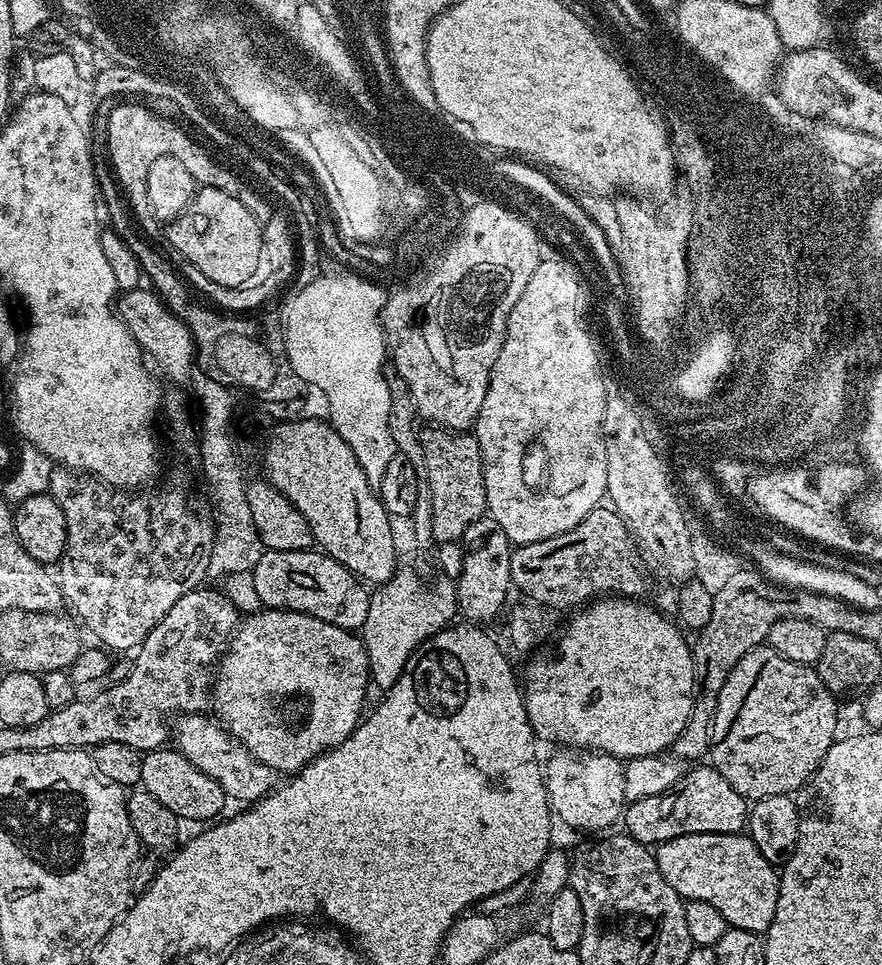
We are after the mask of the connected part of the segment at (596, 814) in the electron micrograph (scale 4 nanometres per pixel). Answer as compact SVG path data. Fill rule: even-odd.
M562 746L549 755L544 766L549 807L555 817L578 830L602 830L623 815L626 806L626 775L623 761L604 752Z

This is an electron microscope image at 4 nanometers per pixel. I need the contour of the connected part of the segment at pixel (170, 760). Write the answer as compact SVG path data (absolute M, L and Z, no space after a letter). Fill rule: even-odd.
M161 746L151 752L143 753L143 758L140 779L142 788L162 802L166 809L172 811L181 821L212 822L221 815L219 812L226 803L222 786L218 786L218 782L214 782L210 774L198 770L198 766L194 766L194 762L190 762L190 758L186 758L175 747Z

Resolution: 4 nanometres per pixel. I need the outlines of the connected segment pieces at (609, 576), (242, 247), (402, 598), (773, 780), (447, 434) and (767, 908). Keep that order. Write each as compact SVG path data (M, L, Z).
M601 506L590 512L572 530L541 542L517 545L511 554L511 585L526 594L533 603L551 608L574 610L594 599L607 595L638 598L648 586L648 580L642 570L642 562L636 554L636 542L624 519L616 510Z
M201 187L192 197L191 204L182 218L173 220L166 230L169 242L180 251L179 255L198 266L207 283L217 284L220 288L243 289L244 285L257 275L255 272L260 268L260 255L265 255L266 252L266 236L262 231L261 221L256 220L254 214L250 214L250 210L246 210L246 206L238 202L238 198L217 188Z
M401 567L369 595L362 639L368 651L370 679L385 690L398 682L418 645L453 623L452 615L458 612L456 589L451 583L443 583L437 588L427 588L418 573Z
M761 646L750 650L740 659L738 666L734 666L734 670L730 670L730 678L726 678L726 686L722 686L720 691L716 717L712 720L711 767L716 768L718 774L722 774L722 778L726 778L726 782L730 782L730 786L734 786L734 790L738 790L738 794L742 794L744 799L749 802L770 798L771 796L787 796L799 793L808 779L818 770L822 758L826 758L826 750L830 750L830 746L838 739L836 704L838 704L837 697L833 696L831 690L822 682L822 678L816 673L815 667L790 662L790 658L778 654L770 646Z
M439 426L424 432L426 472L423 479L429 484L433 506L433 538L437 545L459 541L472 522L485 515L486 486L484 463L475 435L464 430L449 430Z
M686 834L659 845L654 852L656 865L674 886L674 890L685 901L701 900L710 902L718 914L734 928L750 930L757 934L767 933L770 922L774 918L774 910L778 906L778 894L780 893L780 877L777 869L758 850L751 836L747 834Z

